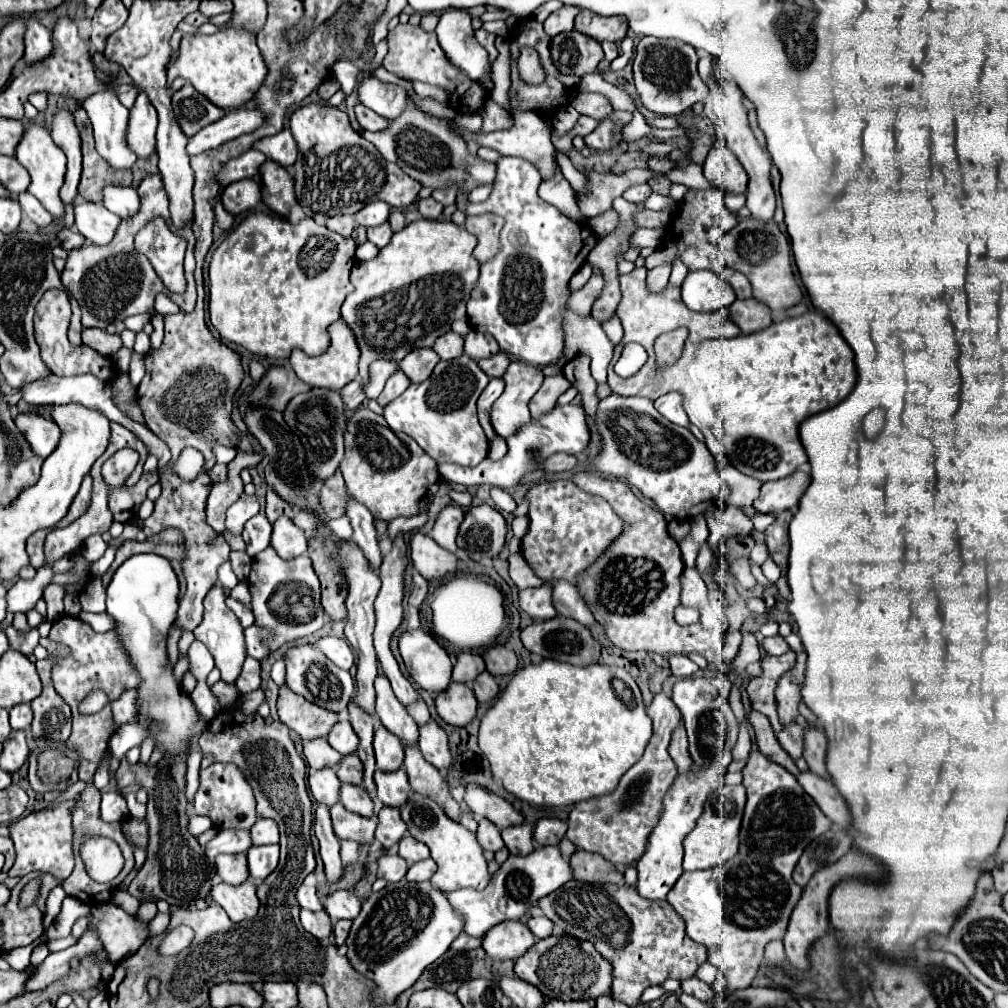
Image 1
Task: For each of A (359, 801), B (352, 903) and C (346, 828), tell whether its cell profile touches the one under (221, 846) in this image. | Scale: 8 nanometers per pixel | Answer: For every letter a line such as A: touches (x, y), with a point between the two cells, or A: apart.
A: apart
B: apart
C: apart

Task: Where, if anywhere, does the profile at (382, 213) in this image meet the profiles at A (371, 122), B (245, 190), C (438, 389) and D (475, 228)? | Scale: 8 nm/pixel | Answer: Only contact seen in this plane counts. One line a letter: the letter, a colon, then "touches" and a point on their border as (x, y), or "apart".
A: apart
B: apart
C: apart
D: apart

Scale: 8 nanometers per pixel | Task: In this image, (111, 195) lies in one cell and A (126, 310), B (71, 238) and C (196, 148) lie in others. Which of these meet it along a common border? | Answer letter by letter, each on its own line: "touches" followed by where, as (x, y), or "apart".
A: touches (138, 208)
B: apart
C: apart

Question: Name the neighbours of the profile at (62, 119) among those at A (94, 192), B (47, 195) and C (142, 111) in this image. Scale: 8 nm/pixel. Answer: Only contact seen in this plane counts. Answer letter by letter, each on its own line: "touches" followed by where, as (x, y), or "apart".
A: touches (80, 153)
B: touches (66, 166)
C: apart

